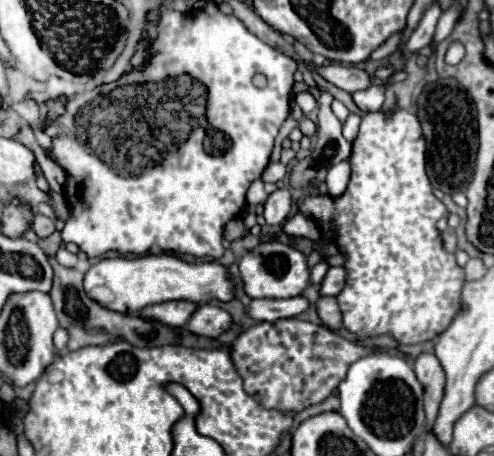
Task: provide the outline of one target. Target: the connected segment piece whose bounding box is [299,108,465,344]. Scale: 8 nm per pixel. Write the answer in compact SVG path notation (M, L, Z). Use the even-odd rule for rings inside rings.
M397 108L391 116L385 110L365 114L351 152L351 178L345 192L337 198L329 194L305 196L299 202L299 212L309 216L321 230L321 236L331 236L345 256L345 288L337 296L343 314L343 328L357 338L371 338L389 334L397 344L419 344L433 340L461 310L461 288L465 272L457 264L455 254L443 248L437 230L439 218L447 212L445 204L433 194L427 176L427 144L421 132L421 122L415 112Z

